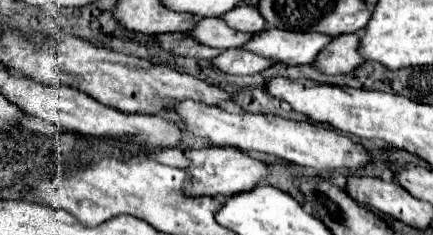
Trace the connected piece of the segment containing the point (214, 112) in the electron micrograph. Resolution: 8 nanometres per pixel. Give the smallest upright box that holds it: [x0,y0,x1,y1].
[176,102,372,174]

